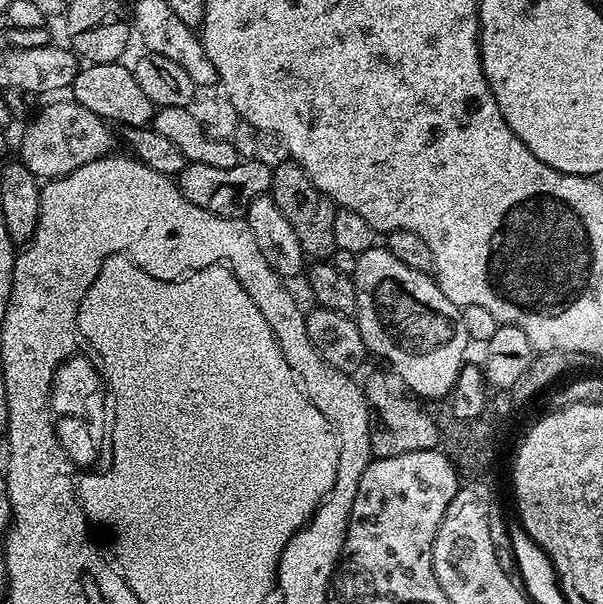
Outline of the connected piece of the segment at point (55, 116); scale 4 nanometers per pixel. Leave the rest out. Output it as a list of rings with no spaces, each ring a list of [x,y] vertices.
[[[72,99],[45,106],[35,123],[27,123],[19,144],[21,162],[38,179],[48,181],[66,176],[91,161],[106,158],[112,151],[112,128],[97,114]]]

